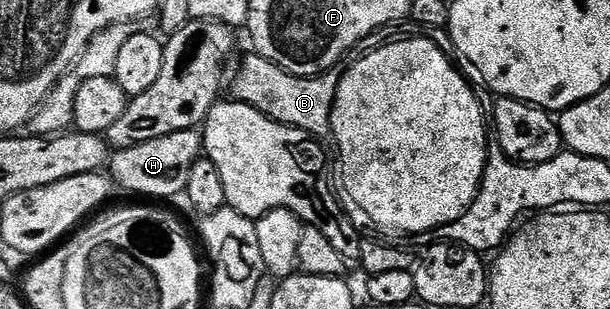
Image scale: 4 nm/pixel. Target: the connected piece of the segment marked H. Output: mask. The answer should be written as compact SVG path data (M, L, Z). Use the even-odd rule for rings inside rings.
M198 129L176 131L172 135L160 135L160 139L148 139L127 149L119 149L109 158L108 173L113 184L142 197L174 197L185 194L188 171L192 163L203 156L202 134Z

